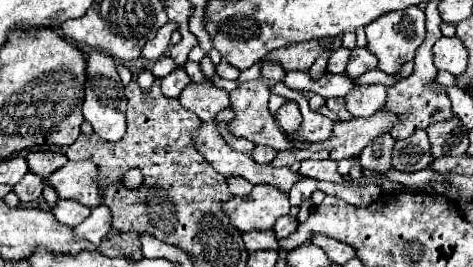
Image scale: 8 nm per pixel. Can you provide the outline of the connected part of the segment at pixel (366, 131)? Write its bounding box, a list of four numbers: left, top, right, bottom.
[271,111,397,167]

